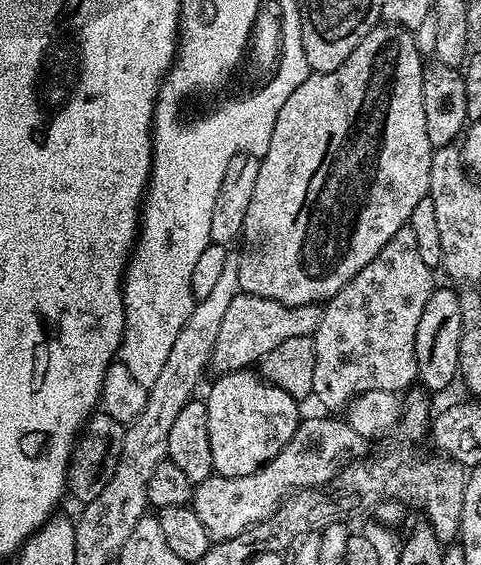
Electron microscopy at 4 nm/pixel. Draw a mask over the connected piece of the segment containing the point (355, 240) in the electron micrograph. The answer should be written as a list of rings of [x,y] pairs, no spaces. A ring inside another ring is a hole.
[[[379,23],[373,31],[362,40],[336,67],[336,71],[327,73],[311,73],[288,100],[280,107],[280,115],[276,115],[276,127],[272,127],[272,143],[268,143],[268,151],[258,162],[256,188],[252,191],[252,203],[248,203],[248,215],[244,215],[242,236],[240,238],[240,290],[252,295],[260,295],[264,299],[272,299],[285,305],[318,305],[335,297],[358,272],[382,250],[384,243],[396,235],[408,224],[416,203],[424,199],[430,192],[430,168],[434,148],[428,143],[428,127],[424,119],[424,95],[422,94],[422,71],[424,58],[417,49],[415,34],[393,23]]]

